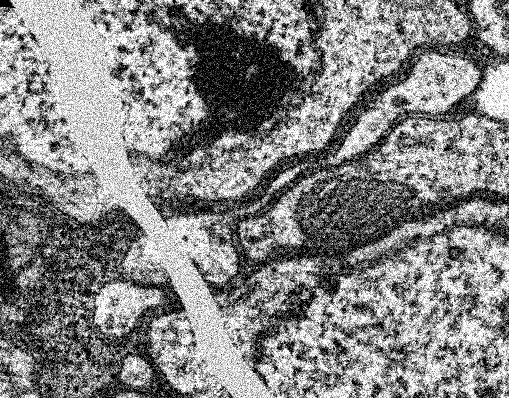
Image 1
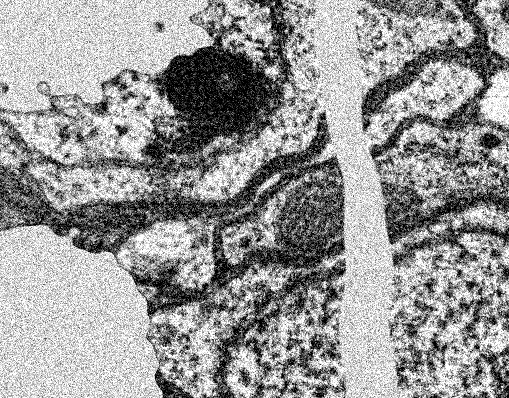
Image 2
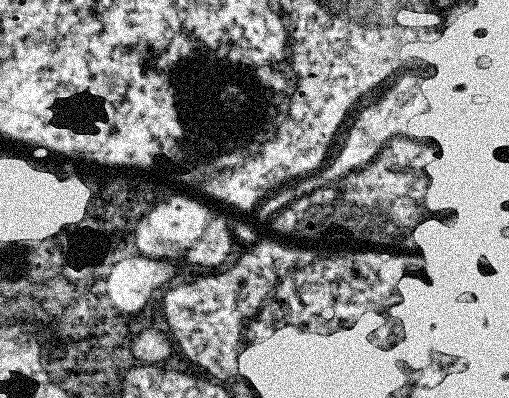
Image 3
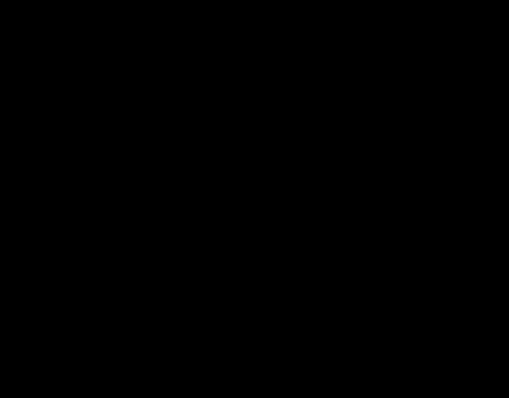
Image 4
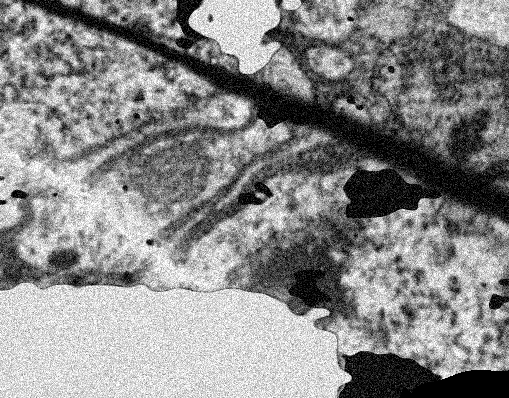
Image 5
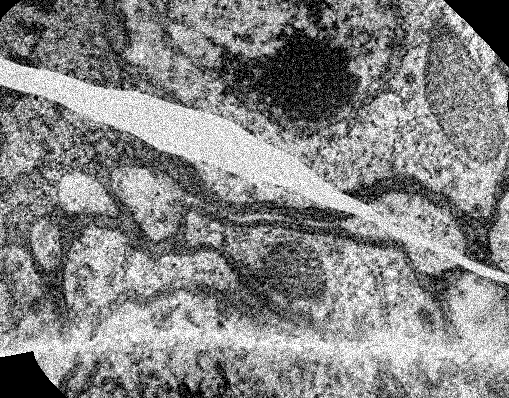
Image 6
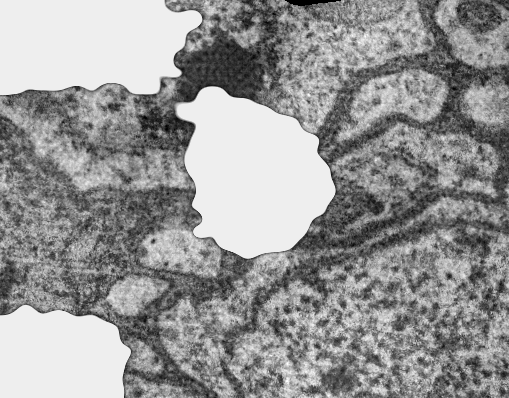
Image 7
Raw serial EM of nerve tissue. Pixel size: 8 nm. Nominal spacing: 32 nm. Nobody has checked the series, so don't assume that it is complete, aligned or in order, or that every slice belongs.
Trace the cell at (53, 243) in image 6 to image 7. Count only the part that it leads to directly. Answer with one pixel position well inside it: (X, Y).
(140, 356)

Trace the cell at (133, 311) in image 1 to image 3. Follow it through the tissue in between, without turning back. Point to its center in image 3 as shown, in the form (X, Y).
(131, 282)

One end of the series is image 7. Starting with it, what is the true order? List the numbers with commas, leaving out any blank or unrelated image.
7, 6, 5, 3, 2, 1

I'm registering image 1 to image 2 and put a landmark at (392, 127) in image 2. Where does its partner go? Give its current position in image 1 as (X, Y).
(384, 124)

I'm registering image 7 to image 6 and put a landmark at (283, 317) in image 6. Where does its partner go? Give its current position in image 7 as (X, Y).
(360, 242)

